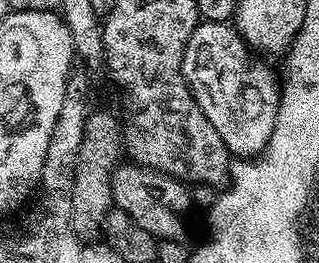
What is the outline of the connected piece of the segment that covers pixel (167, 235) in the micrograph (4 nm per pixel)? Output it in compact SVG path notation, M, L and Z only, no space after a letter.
M121 163L113 170L111 191L114 206L131 215L131 219L135 219L135 223L139 223L143 231L147 231L158 241L180 241L186 236L185 221L177 210L194 208L195 205L186 182L168 177L166 173L157 173L145 165Z

